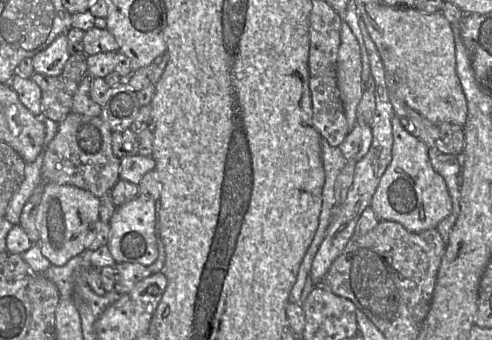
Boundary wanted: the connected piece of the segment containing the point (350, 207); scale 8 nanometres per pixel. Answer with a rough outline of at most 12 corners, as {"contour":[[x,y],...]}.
{"contour":[[359,16],[360,38],[375,82],[372,143],[356,162],[345,200],[326,229],[310,271],[323,285],[354,235],[392,160],[386,72]]}

